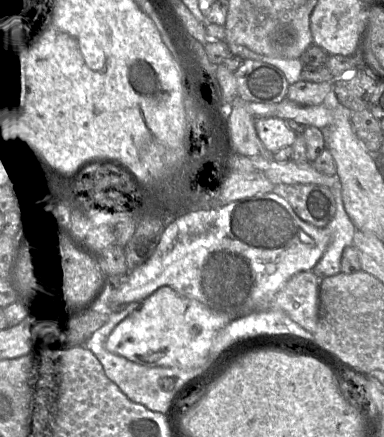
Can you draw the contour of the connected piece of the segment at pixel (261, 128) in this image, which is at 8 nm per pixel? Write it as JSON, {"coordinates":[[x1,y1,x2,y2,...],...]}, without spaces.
{"coordinates":[[277,117,255,119,255,129,263,146,271,153,291,146,297,137,285,120]]}

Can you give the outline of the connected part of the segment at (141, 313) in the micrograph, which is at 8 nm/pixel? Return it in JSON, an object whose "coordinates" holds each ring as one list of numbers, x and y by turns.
{"coordinates":[[162,286,148,297,135,302,138,302,138,307,111,331,105,346,111,353,147,367,203,366,210,360,210,348,215,336,231,321,227,314,212,311,201,302,185,297,169,286]]}

